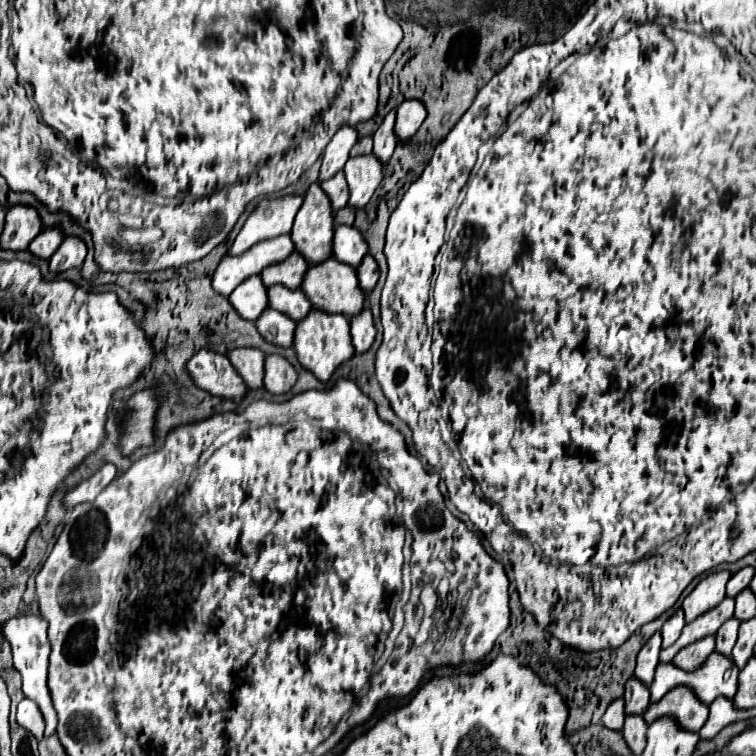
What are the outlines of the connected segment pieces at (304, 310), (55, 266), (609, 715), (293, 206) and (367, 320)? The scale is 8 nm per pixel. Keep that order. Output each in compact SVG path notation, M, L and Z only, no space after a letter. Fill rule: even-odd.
M268 287L268 297L270 297L270 307L288 315L292 321L300 321L304 319L310 309L312 303L306 299L306 295L302 295L302 291L288 291L286 287Z
M66 237L62 245L56 249L56 253L50 257L48 267L52 273L80 269L84 257L86 257L86 245L78 237Z
M616 699L604 713L604 725L612 731L622 731L624 723L624 701Z
M288 195L280 199L262 201L256 211L248 217L242 231L238 233L236 241L230 247L230 253L242 255L252 245L272 239L278 235L288 235L294 223L294 217L302 205L302 195Z
M364 309L362 315L354 315L350 319L350 333L352 333L352 345L356 353L366 353L374 339L376 339L376 327L372 323L370 309Z

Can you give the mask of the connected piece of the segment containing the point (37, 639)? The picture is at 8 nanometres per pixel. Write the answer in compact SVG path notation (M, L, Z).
M20 615L20 617L14 617L10 621L4 623L2 627L2 633L4 637L10 641L12 645L12 653L14 653L14 667L18 669L18 673L22 675L24 679L24 685L22 685L22 691L28 699L32 699L42 715L44 715L44 721L46 721L46 737L56 733L56 709L52 705L52 699L50 699L50 691L48 691L48 685L46 685L46 675L48 675L48 655L50 655L50 643L48 643L48 635L46 635L46 629L48 629L48 623L46 619L42 619L40 615Z

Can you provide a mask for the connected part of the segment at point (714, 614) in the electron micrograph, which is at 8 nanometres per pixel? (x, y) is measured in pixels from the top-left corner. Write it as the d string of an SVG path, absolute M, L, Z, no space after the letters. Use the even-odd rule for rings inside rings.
M726 597L718 607L706 611L706 615L700 615L698 619L694 619L692 623L688 623L684 627L682 635L678 637L678 641L672 647L660 651L660 663L672 663L674 655L680 649L684 649L688 643L694 643L698 639L714 635L720 629L722 623L726 623L728 619L732 619L732 613L734 613L734 599Z

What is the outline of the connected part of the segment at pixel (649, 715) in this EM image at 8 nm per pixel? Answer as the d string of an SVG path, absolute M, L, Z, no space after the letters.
M676 687L668 691L658 703L652 703L644 713L644 721L650 725L654 719L670 715L678 719L678 725L686 731L700 731L708 719L708 707L688 687Z

